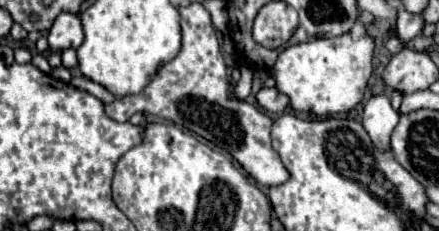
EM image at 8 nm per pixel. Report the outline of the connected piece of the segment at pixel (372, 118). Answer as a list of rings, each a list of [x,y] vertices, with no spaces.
[[[373,94],[365,108],[363,108],[363,116],[361,122],[365,126],[365,130],[369,132],[373,144],[379,150],[389,150],[389,136],[393,132],[393,128],[399,122],[399,114],[393,110],[389,98],[385,94]]]

